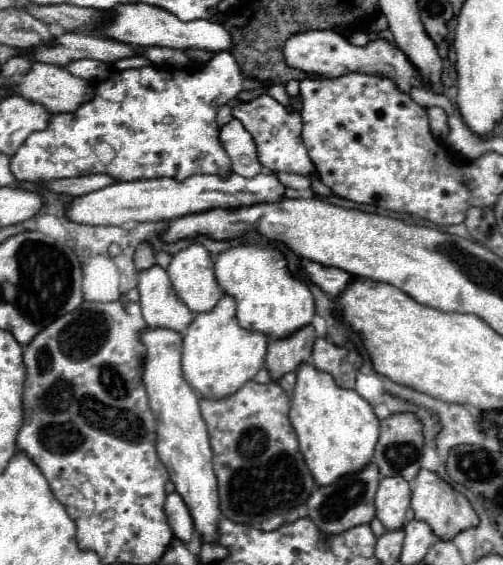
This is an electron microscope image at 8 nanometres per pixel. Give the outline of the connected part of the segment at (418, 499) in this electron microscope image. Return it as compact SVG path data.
M421 469L417 473L417 477L413 479L411 483L413 487L413 495L411 495L411 509L415 511L415 519L423 519L431 525L433 533L439 537L439 539L453 539L457 533L465 531L465 529L471 529L479 523L471 503L467 501L465 495L461 495L459 491L455 491L447 481L443 481L437 473L433 471L427 471L427 469Z

